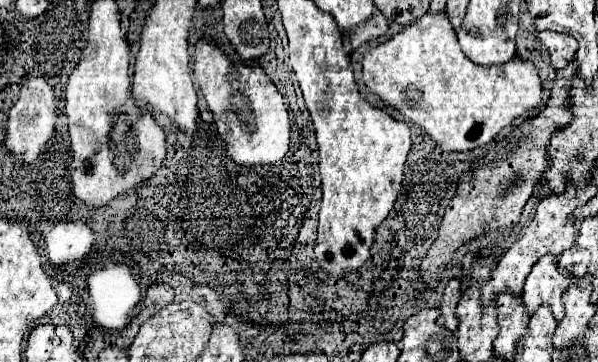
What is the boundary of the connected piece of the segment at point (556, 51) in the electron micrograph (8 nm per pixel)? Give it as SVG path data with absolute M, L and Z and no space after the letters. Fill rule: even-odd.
M540 31L538 39L548 47L550 57L552 57L552 65L556 69L564 69L568 63L574 61L576 49L578 49L578 41L570 35L560 35L560 33L552 33L552 31Z

